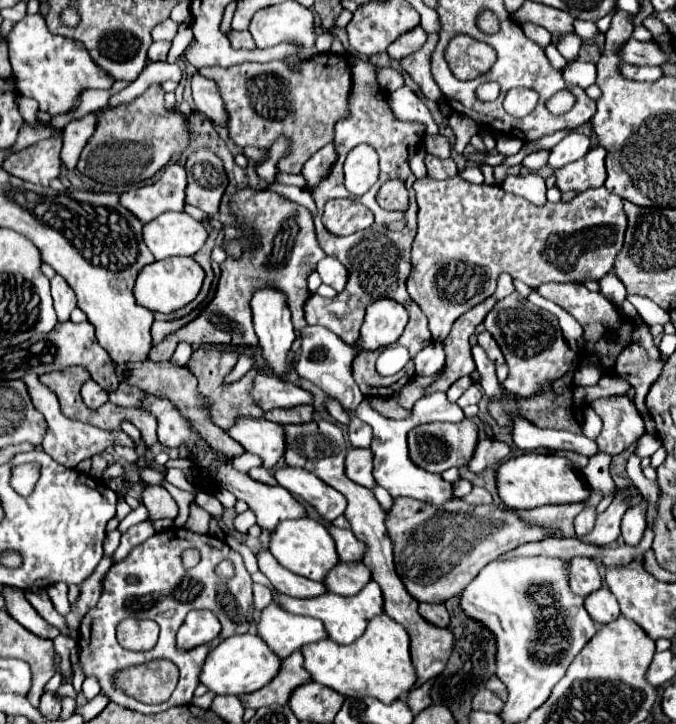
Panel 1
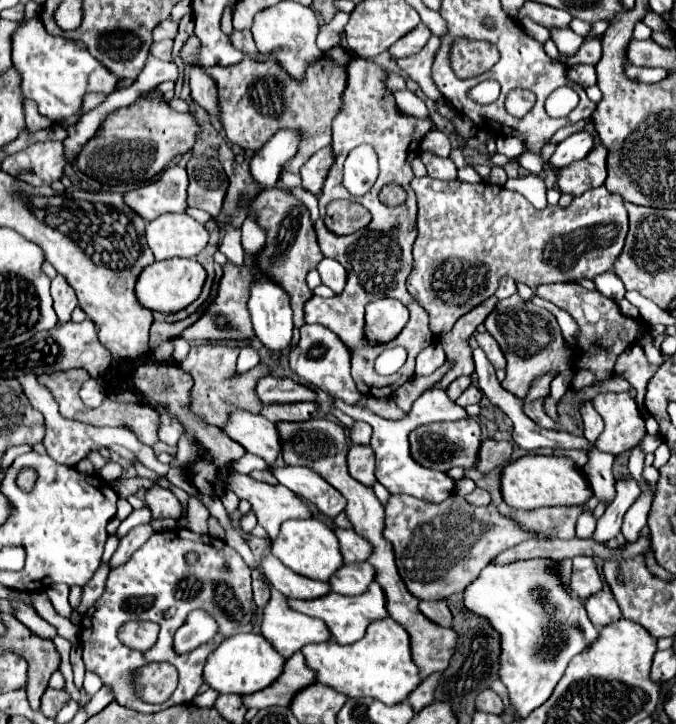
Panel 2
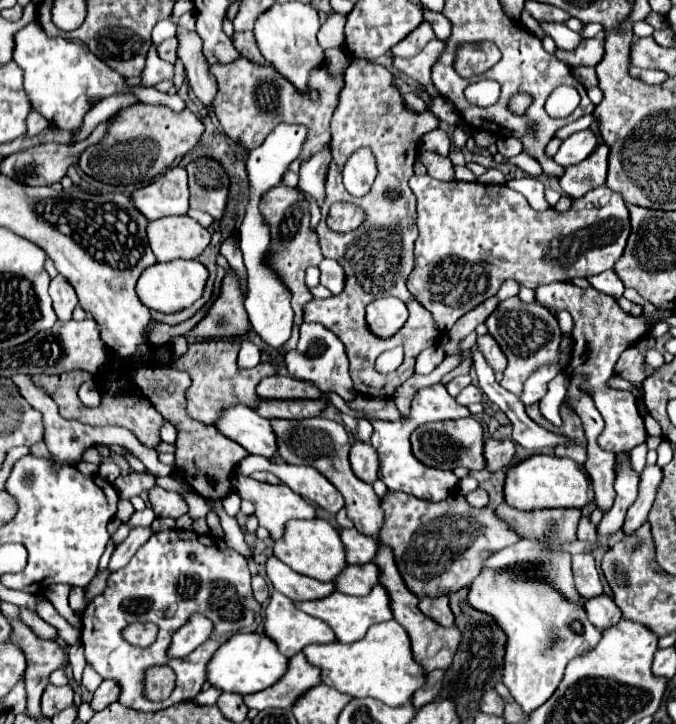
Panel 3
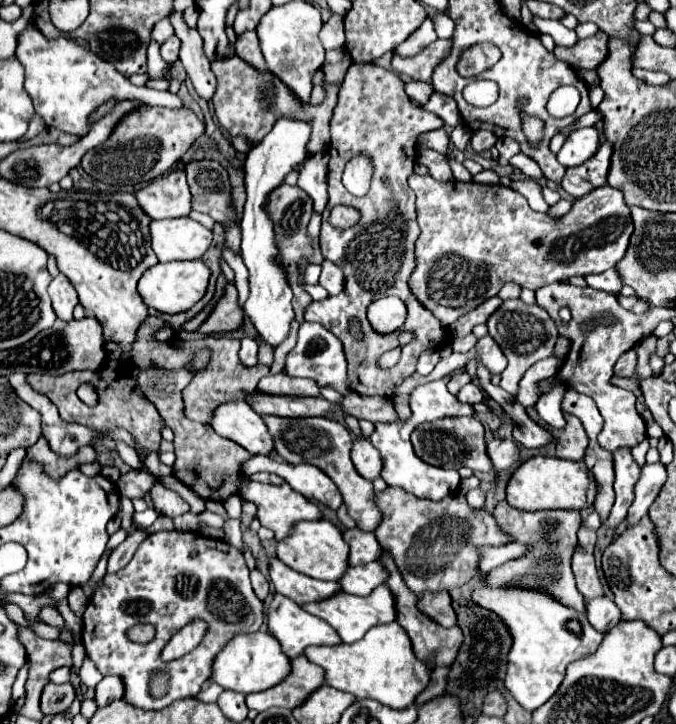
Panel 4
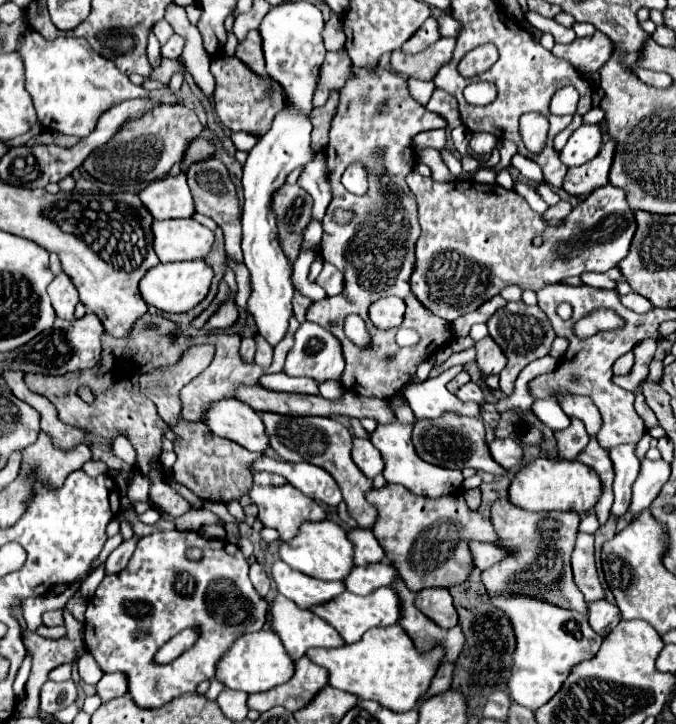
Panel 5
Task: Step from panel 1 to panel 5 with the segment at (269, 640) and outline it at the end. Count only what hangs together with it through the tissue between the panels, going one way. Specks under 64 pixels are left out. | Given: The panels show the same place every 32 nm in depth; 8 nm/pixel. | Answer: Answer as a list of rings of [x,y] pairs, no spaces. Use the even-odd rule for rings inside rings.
[[[276,596],[272,602],[272,628],[280,636],[286,652],[300,660],[310,648],[340,648],[344,640],[326,622],[310,610],[300,610],[292,600]]]

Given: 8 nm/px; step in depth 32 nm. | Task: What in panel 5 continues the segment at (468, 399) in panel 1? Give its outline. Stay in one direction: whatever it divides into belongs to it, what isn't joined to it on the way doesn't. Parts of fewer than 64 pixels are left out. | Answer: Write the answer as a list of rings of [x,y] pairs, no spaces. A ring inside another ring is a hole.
[[[468,382],[468,384],[460,386],[458,392],[456,392],[456,396],[460,400],[474,400],[474,402],[480,402],[480,404],[484,402],[484,390],[476,382]]]

